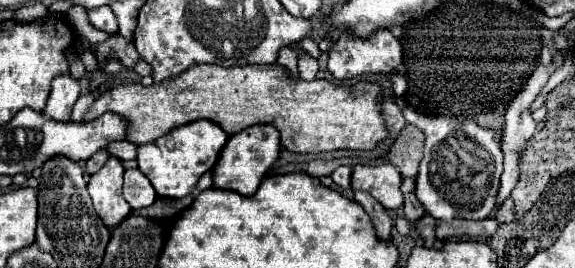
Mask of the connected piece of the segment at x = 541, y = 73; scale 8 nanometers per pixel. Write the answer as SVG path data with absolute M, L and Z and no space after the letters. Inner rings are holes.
M538 65L536 71L528 77L528 81L524 83L522 91L518 91L518 95L512 99L508 111L506 111L506 125L504 125L504 139L502 139L502 151L504 151L504 171L500 177L500 189L498 189L498 207L502 205L502 201L506 197L510 197L510 191L514 189L514 185L518 183L518 153L524 149L524 145L528 143L528 139L536 133L536 121L532 119L532 111L530 105L534 103L534 99L540 95L542 87L548 83L550 75L556 71L556 65Z

